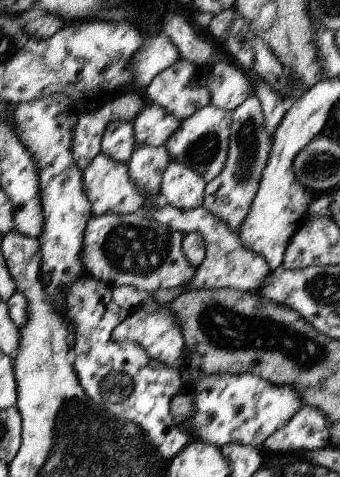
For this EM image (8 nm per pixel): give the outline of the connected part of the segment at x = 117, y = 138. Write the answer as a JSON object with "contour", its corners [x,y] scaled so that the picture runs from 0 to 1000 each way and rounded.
{"contour":[[[335,252],[315,262],[297,302],[303,323],[379,342],[400,304],[388,256]]]}

